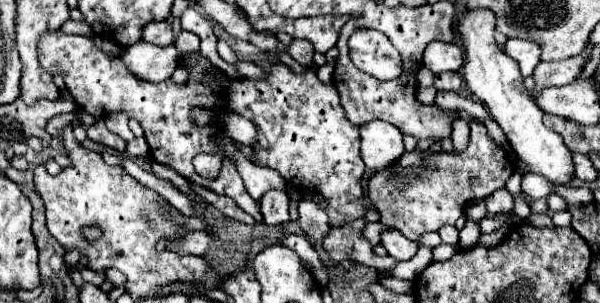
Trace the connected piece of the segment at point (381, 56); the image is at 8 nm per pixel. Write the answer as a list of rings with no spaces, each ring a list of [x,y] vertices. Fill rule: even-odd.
[[[360,28],[352,36],[364,36],[364,66],[362,70],[370,70],[370,76],[378,80],[392,80],[398,78],[402,72],[402,60],[398,50],[390,44],[390,40],[378,32]]]

